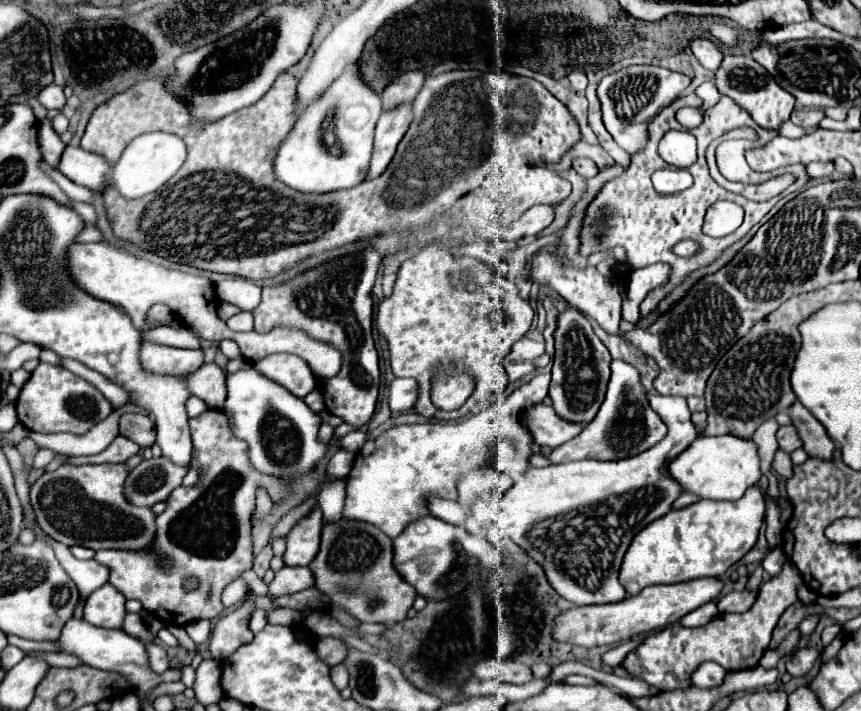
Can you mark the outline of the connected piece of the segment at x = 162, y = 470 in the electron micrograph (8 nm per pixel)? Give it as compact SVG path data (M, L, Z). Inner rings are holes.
M166 456L142 460L126 480L126 498L136 506L154 506L182 484L188 470L188 466L178 466Z

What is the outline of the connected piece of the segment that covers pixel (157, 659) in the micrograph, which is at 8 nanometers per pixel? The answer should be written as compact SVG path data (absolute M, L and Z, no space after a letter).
M154 642L146 644L146 648L148 648L148 658L150 658L152 670L156 674L162 674L168 668L168 656L166 656L166 652L160 646L156 646Z

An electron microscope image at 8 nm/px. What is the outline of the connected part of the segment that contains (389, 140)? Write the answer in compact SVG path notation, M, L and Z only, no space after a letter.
M400 104L392 110L382 112L378 124L376 124L376 136L374 136L374 154L370 162L368 178L376 178L384 172L384 168L390 164L398 142L402 140L404 132L408 130L412 122L412 104Z

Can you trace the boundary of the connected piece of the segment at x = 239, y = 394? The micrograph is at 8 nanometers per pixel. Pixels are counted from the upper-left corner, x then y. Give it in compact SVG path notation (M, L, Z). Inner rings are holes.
M254 366L226 376L228 398L224 412L236 438L244 438L250 446L252 466L264 474L280 478L298 478L308 474L314 464L324 458L326 444L318 442L320 418L278 382L262 376Z

